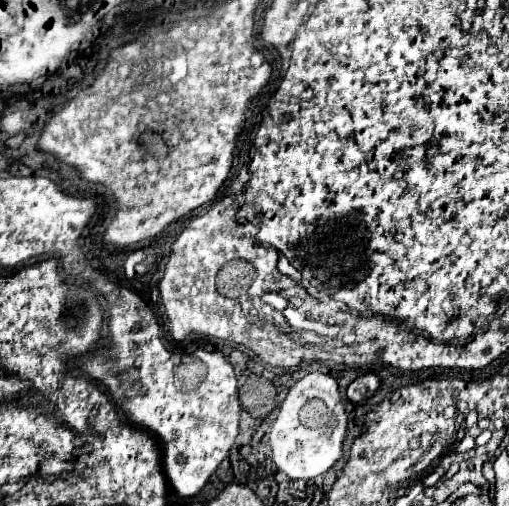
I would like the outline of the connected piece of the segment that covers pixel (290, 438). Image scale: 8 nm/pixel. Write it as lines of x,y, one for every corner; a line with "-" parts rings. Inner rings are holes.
317,371
305,375
289,389
269,433
271,457
277,469
289,475
291,479
303,481
327,473
339,459
343,459
347,423
349,419
341,401
337,381
331,375

